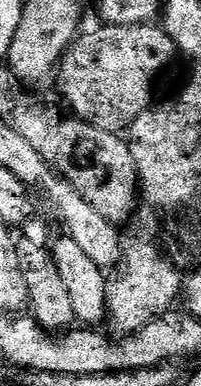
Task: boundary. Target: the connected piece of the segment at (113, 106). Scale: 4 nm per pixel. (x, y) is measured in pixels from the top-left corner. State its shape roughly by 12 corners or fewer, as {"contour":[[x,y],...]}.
{"contour":[[153,22],[78,35],[57,70],[68,111],[121,134],[179,56]]}

